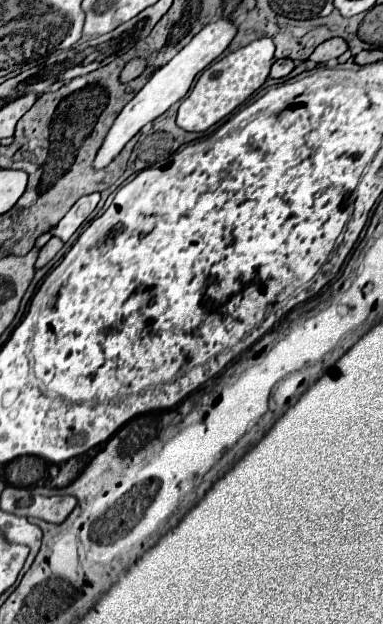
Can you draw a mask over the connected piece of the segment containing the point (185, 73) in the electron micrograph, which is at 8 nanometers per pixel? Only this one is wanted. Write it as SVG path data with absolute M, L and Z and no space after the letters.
M219 17L219 19L211 21L209 25L205 25L205 27L189 41L189 45L185 45L167 65L163 65L161 69L157 69L155 75L147 81L147 85L145 85L145 87L123 107L123 111L117 115L113 127L109 129L109 133L107 133L107 137L105 137L105 141L103 141L103 147L99 149L99 153L97 153L97 157L95 157L93 167L95 167L95 169L107 167L107 165L111 163L109 159L111 159L111 157L115 159L115 157L119 155L119 151L125 147L125 143L127 143L135 133L139 133L145 123L155 121L155 119L157 119L159 115L163 115L173 103L181 101L181 99L187 95L187 91L191 89L191 83L193 83L195 75L197 75L199 71L203 71L211 61L215 61L215 59L229 47L229 43L233 41L235 33L237 33L237 25L235 25L231 19Z

